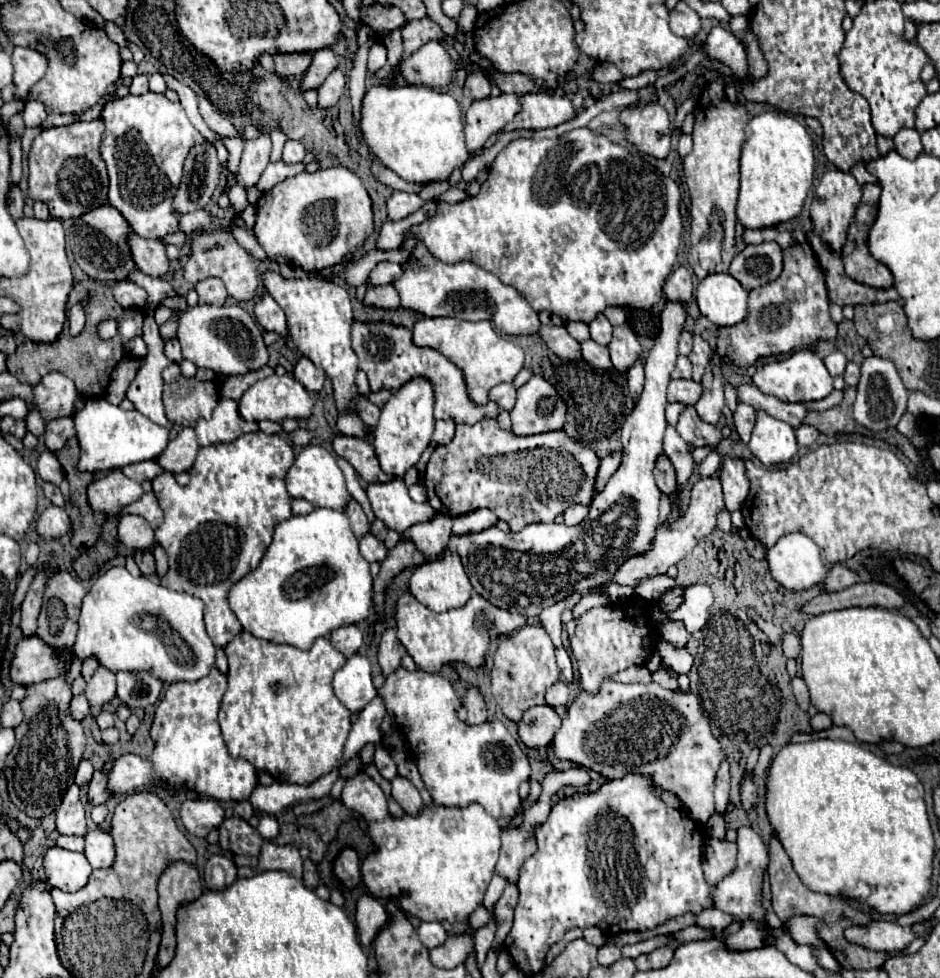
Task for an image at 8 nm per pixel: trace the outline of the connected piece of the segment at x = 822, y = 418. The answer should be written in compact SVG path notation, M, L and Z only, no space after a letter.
M846 387L844 393L844 401L824 413L820 411L812 411L808 413L808 417L804 419L806 425L816 427L820 433L824 435L836 435L836 433L860 433L860 435L870 435L872 431L868 431L866 427L860 427L860 423L856 423L856 419L852 417L852 403L856 397L856 389L854 387Z

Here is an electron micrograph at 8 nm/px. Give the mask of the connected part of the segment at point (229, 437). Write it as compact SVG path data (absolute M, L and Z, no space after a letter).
M220 399L210 419L198 419L196 437L200 447L214 443L232 443L240 435L258 431L258 423L248 423L238 413L238 403L232 399Z

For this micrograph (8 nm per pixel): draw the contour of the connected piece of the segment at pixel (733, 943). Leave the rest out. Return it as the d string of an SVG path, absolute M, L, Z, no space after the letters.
M740 827L738 829L738 863L736 869L724 877L716 889L714 889L714 907L730 913L730 915L738 915L742 921L742 929L738 933L730 934L714 934L710 931L703 929L697 925L692 925L682 931L672 933L676 937L678 943L690 943L692 939L724 939L724 943L728 943L728 947L732 947L732 951L752 951L756 947L762 947L762 939L764 939L764 909L762 909L762 879L764 879L764 871L768 867L768 849L762 843L760 835L752 829L752 827Z

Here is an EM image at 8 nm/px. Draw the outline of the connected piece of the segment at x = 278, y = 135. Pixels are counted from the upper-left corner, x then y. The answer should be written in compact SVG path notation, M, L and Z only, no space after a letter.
M272 131L272 161L280 161L282 159L282 149L284 149L284 143L288 141L288 137L282 133L282 131Z

